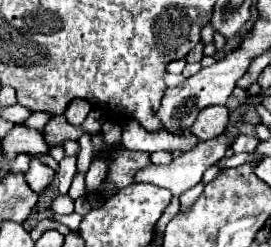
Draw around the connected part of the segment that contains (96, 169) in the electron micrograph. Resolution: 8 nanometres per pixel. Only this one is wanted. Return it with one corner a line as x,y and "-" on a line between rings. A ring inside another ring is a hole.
92,159
92,165
90,165
90,169
88,169
88,173
86,173
86,185
88,185
88,189
92,189
92,193
96,193
98,191
98,187
102,185
102,181
104,181
104,177
106,177
106,171
108,169
108,161
104,159

